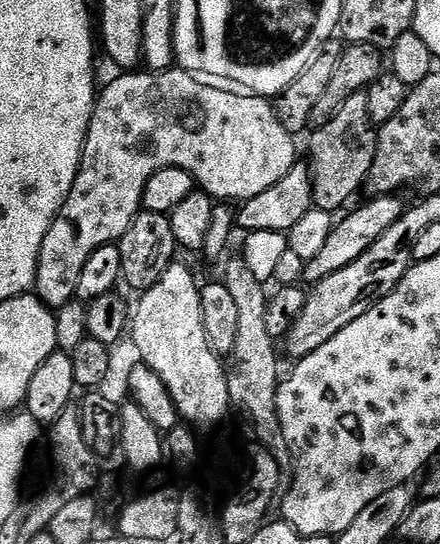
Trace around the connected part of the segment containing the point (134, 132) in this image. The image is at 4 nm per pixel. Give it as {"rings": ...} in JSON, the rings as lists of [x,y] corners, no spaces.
{"rings":[[[171,68],[161,72],[145,72],[146,74],[130,73],[134,72],[119,73],[122,74],[119,78],[112,79],[103,90],[101,87],[94,104],[94,111],[90,117],[90,127],[86,133],[86,143],[82,149],[82,163],[78,165],[78,175],[72,184],[72,192],[68,192],[68,200],[64,200],[64,204],[60,208],[56,220],[52,220],[52,224],[48,228],[48,236],[44,236],[44,244],[40,244],[40,256],[38,257],[38,271],[36,272],[36,280],[34,281],[34,290],[39,300],[55,312],[64,304],[71,302],[75,295],[77,295],[78,285],[80,284],[80,272],[84,272],[84,264],[88,260],[88,256],[105,251],[102,249],[109,242],[110,245],[117,244],[124,236],[124,232],[128,232],[132,220],[142,210],[144,188],[151,176],[156,172],[160,172],[164,168],[180,168],[184,172],[191,174],[195,183],[205,193],[209,194],[211,198],[221,200],[226,204],[235,204],[234,202],[246,202],[249,198],[254,198],[254,200],[261,199],[262,195],[271,193],[277,187],[278,181],[284,175],[291,173],[295,169],[295,135],[288,133],[284,128],[284,124],[280,124],[278,111],[271,102],[271,99],[253,96],[246,92],[234,92],[238,94],[232,94],[228,90],[220,90],[216,87],[219,85],[201,80],[199,75],[192,74],[190,71],[181,68]]]}

